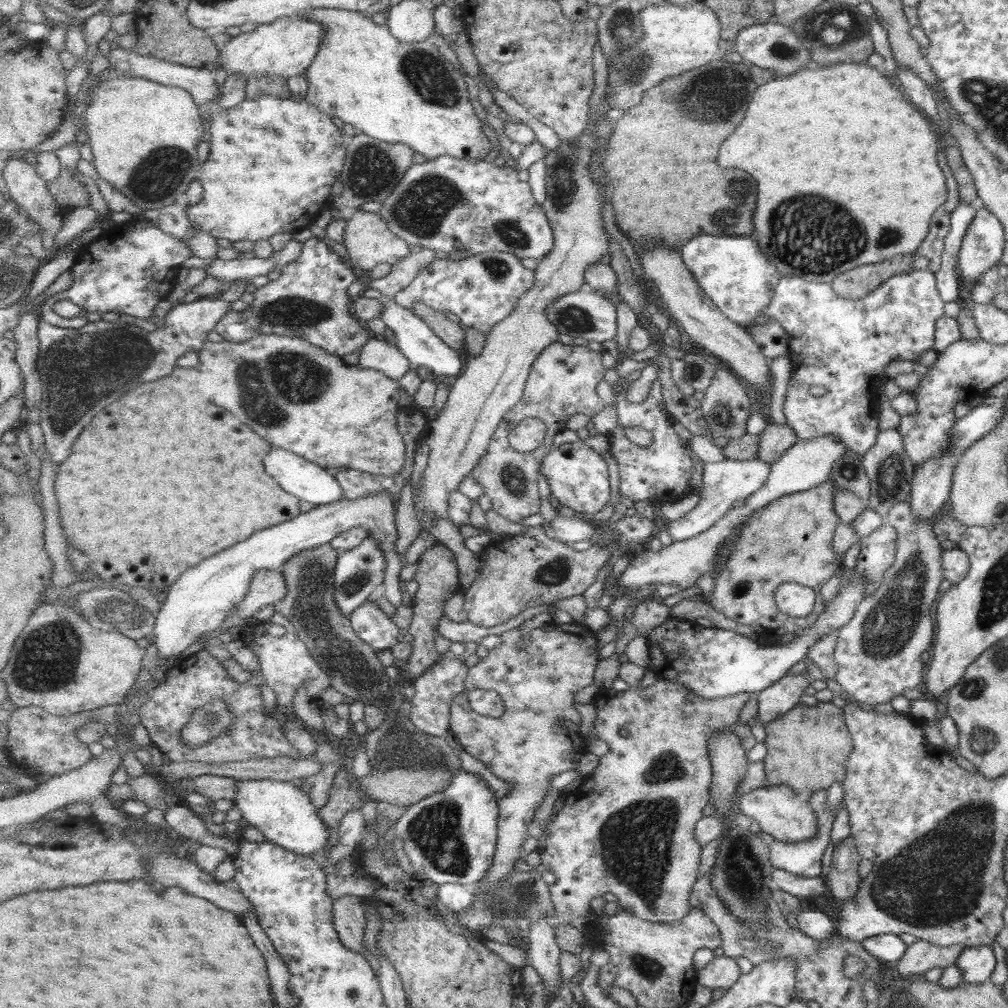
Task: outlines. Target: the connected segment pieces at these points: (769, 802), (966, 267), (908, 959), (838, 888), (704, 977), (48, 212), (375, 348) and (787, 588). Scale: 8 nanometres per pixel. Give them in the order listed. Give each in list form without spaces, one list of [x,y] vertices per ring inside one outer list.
[[[765,784],[748,794],[739,797],[739,813],[746,815],[758,825],[765,834],[782,843],[802,843],[816,837],[816,816],[808,798],[798,795],[790,786]]]
[[[987,208],[976,211],[957,258],[964,282],[974,282],[999,262],[1005,247],[1002,223]]]
[[[918,939],[898,959],[895,974],[901,975],[901,978],[914,978],[922,976],[931,968],[952,966],[964,948],[963,945],[942,947]]]
[[[849,835],[840,844],[828,846],[830,858],[824,860],[824,864],[830,864],[830,870],[824,878],[825,885],[842,903],[847,902],[856,894],[862,882],[858,875],[860,856],[856,854],[854,847],[854,838]]]
[[[714,957],[703,969],[699,971],[699,984],[706,988],[730,988],[742,974],[736,961],[732,957]]]
[[[12,157],[5,162],[2,171],[13,200],[18,205],[23,206],[31,214],[32,218],[38,221],[42,228],[44,228],[44,232],[41,234],[45,249],[41,255],[44,256],[56,246],[54,238],[60,234],[60,230],[63,228],[66,213],[62,211],[62,207],[52,194],[49,187],[50,182],[43,176],[40,176],[39,170],[31,161],[27,161],[22,157]]]
[[[372,338],[361,351],[359,364],[362,367],[384,372],[400,381],[412,371],[412,361],[404,355],[402,348],[394,342],[391,344],[385,340]]]
[[[795,581],[783,582],[774,593],[780,613],[787,616],[804,617],[814,609],[818,593]]]

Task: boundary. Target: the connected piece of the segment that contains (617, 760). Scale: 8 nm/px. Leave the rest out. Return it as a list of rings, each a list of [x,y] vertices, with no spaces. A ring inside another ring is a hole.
[[[660,676],[656,684],[646,688],[632,687],[627,691],[620,691],[612,696],[610,692],[604,692],[602,696],[606,696],[608,702],[596,702],[598,706],[598,716],[595,722],[595,731],[601,740],[604,740],[610,746],[610,752],[600,757],[600,765],[596,770],[586,776],[581,786],[575,793],[566,795],[566,804],[560,811],[555,820],[548,825],[548,836],[541,839],[541,843],[537,849],[543,860],[543,865],[550,872],[557,876],[555,885],[552,885],[551,891],[553,901],[556,907],[556,916],[565,924],[567,920],[576,920],[582,916],[589,916],[592,912],[592,900],[603,897],[604,894],[612,892],[617,895],[619,904],[634,915],[651,920],[652,922],[668,922],[674,923],[684,920],[691,914],[692,905],[690,905],[690,896],[692,890],[695,890],[696,883],[701,880],[700,866],[702,866],[702,852],[704,848],[700,845],[700,841],[696,839],[696,832],[700,820],[704,817],[704,807],[711,803],[711,780],[714,778],[714,767],[710,764],[710,740],[715,736],[717,730],[727,730],[734,726],[738,718],[738,712],[746,704],[751,696],[756,696],[758,692],[741,692],[725,698],[717,698],[716,700],[708,700],[699,694],[696,694],[689,686],[679,684],[670,679],[670,676]],[[629,729],[628,736],[622,736],[622,730]]]

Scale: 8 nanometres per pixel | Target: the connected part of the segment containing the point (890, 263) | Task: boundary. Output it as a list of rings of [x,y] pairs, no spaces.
[[[896,255],[881,263],[863,264],[851,268],[839,274],[831,282],[831,287],[838,296],[845,299],[859,299],[876,290],[891,276],[914,270],[913,255]]]

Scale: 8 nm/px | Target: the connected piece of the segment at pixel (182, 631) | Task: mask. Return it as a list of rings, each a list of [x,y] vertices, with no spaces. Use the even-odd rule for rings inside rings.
[[[385,490],[385,492],[379,492],[379,494],[373,494],[368,498],[358,498],[354,500],[339,500],[335,503],[316,506],[307,513],[302,513],[294,520],[289,520],[282,524],[267,528],[263,531],[258,531],[255,535],[252,535],[246,542],[242,544],[236,544],[234,548],[230,550],[226,549],[220,554],[215,554],[206,560],[203,560],[198,566],[189,568],[179,578],[178,582],[175,582],[171,588],[169,588],[169,595],[165,602],[162,611],[157,618],[157,629],[153,641],[156,642],[159,649],[160,660],[158,666],[169,666],[166,669],[160,669],[155,674],[155,680],[145,688],[145,693],[149,694],[149,698],[139,706],[137,713],[141,714],[141,708],[153,697],[155,690],[168,680],[168,673],[171,671],[170,666],[174,666],[178,658],[188,655],[192,651],[192,643],[196,642],[200,636],[208,634],[217,634],[224,630],[224,626],[227,620],[231,618],[231,614],[235,614],[238,605],[242,603],[242,600],[247,598],[248,593],[251,591],[251,584],[255,580],[257,572],[260,572],[264,568],[270,570],[278,570],[280,566],[284,566],[288,560],[294,555],[300,554],[305,550],[322,546],[323,544],[331,543],[339,534],[348,532],[356,527],[364,527],[370,530],[374,534],[374,538],[379,540],[381,547],[387,552],[388,557],[388,574],[385,583],[382,588],[378,589],[378,595],[386,597],[392,606],[400,607],[404,604],[406,596],[404,596],[404,590],[402,590],[402,581],[400,581],[400,572],[404,570],[405,559],[402,554],[396,550],[396,542],[400,538],[398,534],[398,524],[396,524],[396,514],[398,514],[397,500]]]

